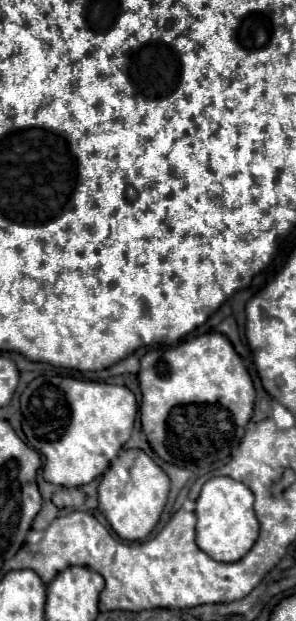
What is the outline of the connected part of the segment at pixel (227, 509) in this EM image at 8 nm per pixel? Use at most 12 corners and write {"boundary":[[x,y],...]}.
{"boundary":[[228,476],[196,500],[196,544],[236,562],[258,538],[254,494]]}

